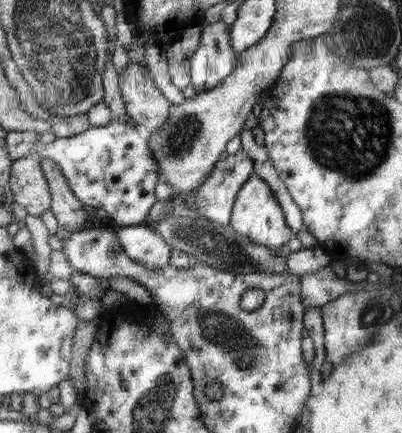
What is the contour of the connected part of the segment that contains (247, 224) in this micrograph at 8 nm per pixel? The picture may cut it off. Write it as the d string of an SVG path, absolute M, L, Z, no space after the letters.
M252 174L246 182L242 184L240 190L236 194L233 209L231 211L231 223L229 224L238 233L246 237L249 241L256 245L262 245L274 251L284 246L284 243L290 241L291 228L286 223L286 218L282 207L279 205L278 199L262 178L256 174Z

